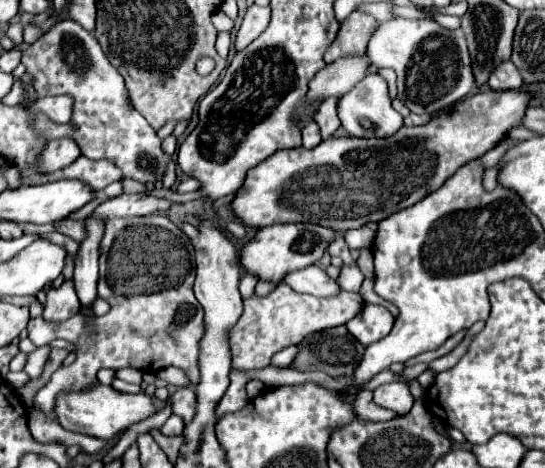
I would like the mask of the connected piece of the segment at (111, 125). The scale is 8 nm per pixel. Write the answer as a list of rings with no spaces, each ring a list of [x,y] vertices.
[[[63,18],[35,44],[25,48],[21,62],[27,66],[27,72],[35,76],[33,88],[39,98],[59,94],[69,94],[73,98],[73,116],[67,124],[51,124],[45,116],[35,118],[33,126],[39,134],[49,140],[63,136],[73,138],[83,156],[93,160],[113,160],[123,170],[125,178],[151,184],[163,178],[167,156],[161,150],[161,140],[149,122],[129,106],[129,94],[121,74],[111,66],[91,32],[71,18]]]

